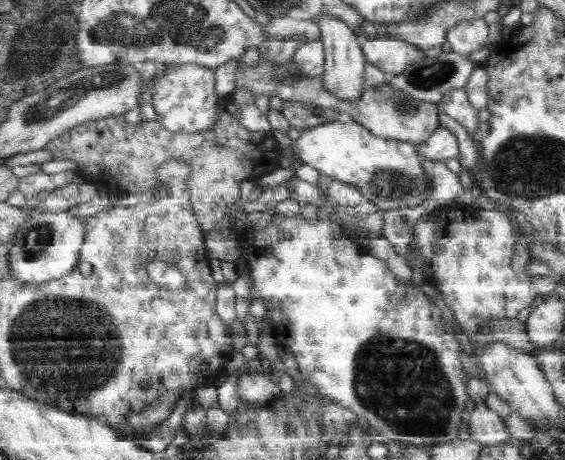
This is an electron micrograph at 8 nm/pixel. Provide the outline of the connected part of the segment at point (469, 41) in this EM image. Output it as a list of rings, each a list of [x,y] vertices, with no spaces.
[[[483,19],[460,23],[448,34],[448,42],[456,53],[469,56],[483,47],[491,47],[488,43],[490,29]]]

